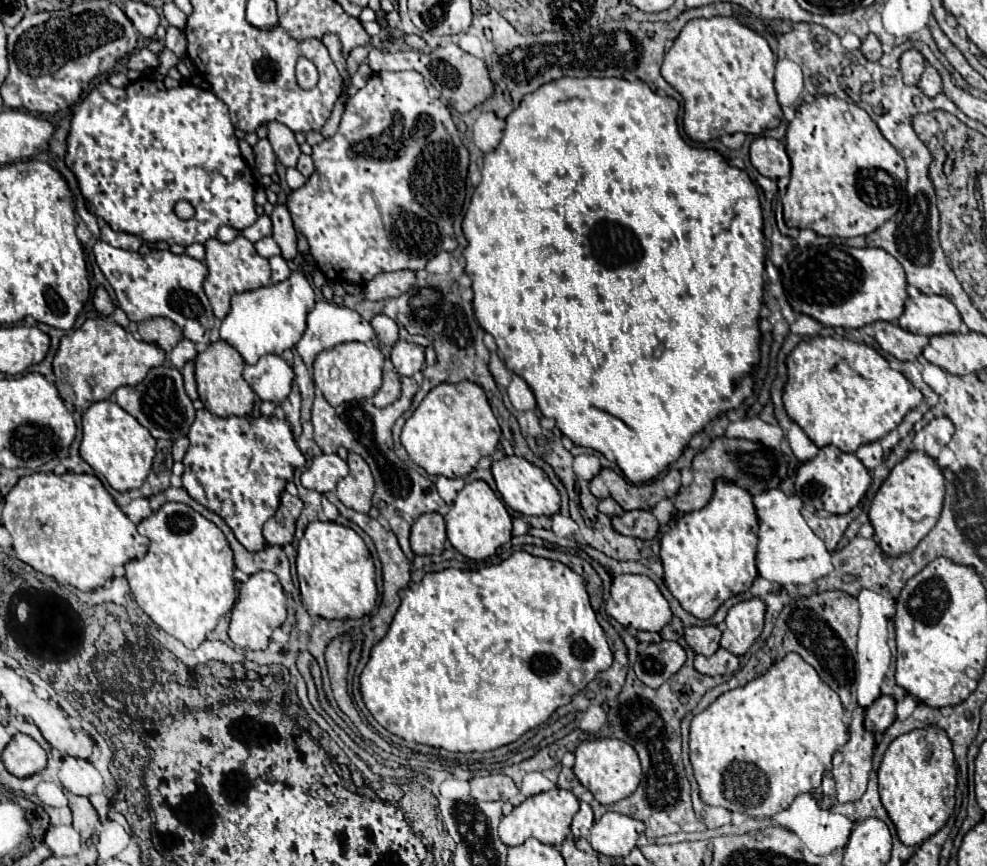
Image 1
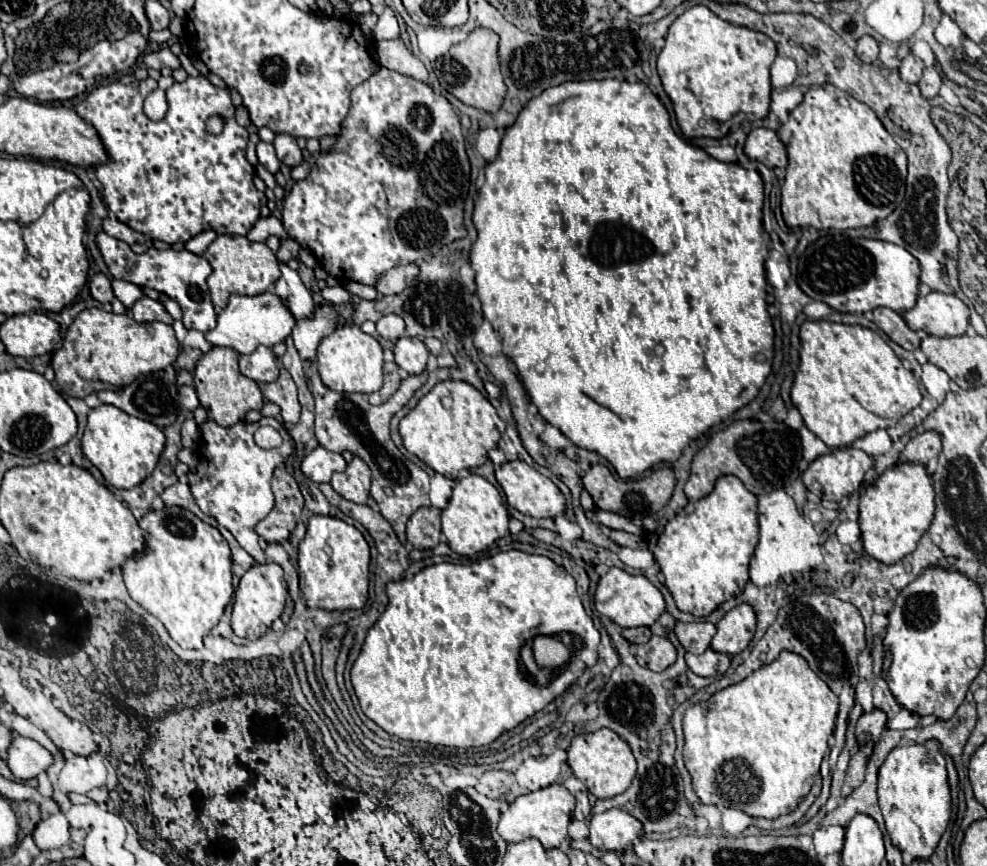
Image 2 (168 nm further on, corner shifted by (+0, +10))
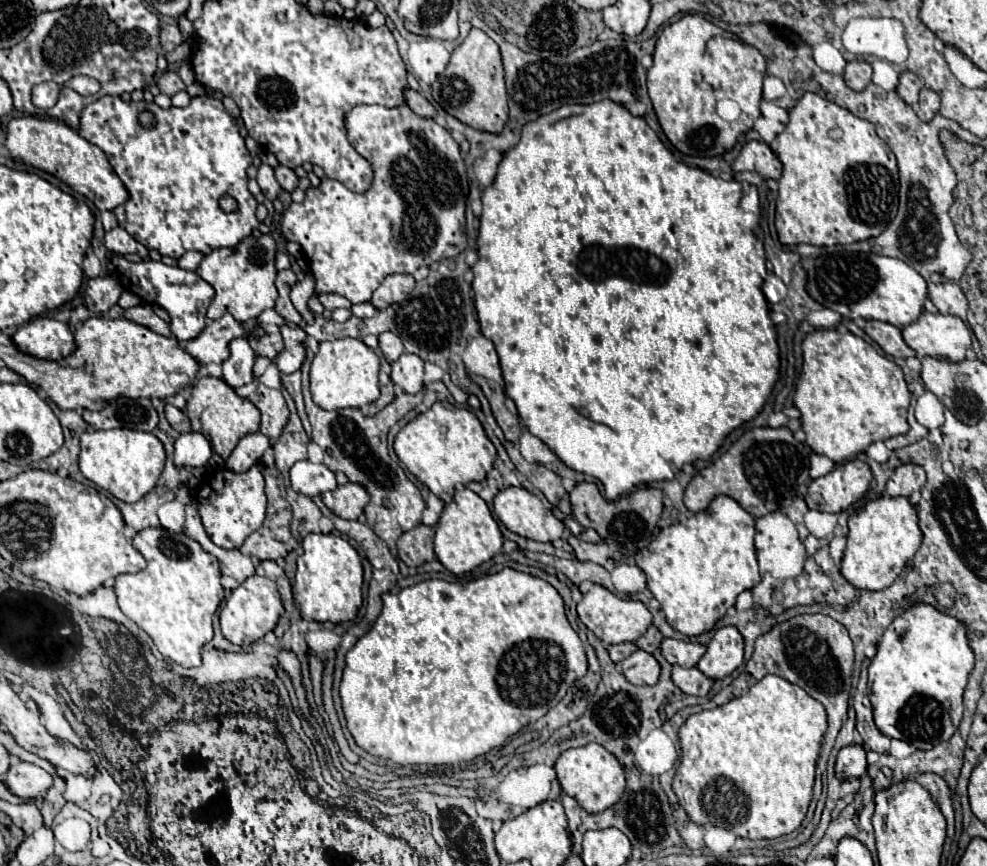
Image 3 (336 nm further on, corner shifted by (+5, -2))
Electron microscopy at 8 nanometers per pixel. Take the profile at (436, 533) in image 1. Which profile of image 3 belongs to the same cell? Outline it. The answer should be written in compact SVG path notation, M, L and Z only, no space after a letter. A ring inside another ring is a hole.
M419 524L419 526L411 528L409 532L405 532L397 540L399 558L407 566L421 566L425 562L431 562L435 558L435 552L433 552L433 536L435 536L435 530L431 526Z

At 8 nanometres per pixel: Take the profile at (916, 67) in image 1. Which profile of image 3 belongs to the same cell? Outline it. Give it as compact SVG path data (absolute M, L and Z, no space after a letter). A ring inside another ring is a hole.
M903 70L903 72L901 72L901 76L899 76L899 86L897 86L897 94L899 94L907 104L917 102L921 88L923 88L923 82L921 82L921 78L919 78L915 72L911 72L911 70Z

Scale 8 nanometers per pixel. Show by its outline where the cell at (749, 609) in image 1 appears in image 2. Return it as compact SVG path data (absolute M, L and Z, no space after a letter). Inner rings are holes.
M740 604L726 612L726 616L716 624L716 634L712 638L710 648L714 652L736 656L750 644L750 640L754 638L754 630L756 614L752 606Z

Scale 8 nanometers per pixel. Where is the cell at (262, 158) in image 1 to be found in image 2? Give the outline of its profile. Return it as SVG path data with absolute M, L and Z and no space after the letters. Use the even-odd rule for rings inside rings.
M260 142L260 144L256 146L256 154L258 154L258 162L260 162L270 174L276 174L276 172L278 172L280 160L278 160L278 156L276 156L272 144Z

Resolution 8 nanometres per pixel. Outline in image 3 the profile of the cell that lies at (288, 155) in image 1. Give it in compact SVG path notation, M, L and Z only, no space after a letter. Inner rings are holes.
M279 164L279 166L275 168L275 176L277 176L277 182L281 184L281 188L283 188L283 190L293 192L293 188L297 188L299 178L297 178L297 174L295 174L291 168L287 168L287 166Z

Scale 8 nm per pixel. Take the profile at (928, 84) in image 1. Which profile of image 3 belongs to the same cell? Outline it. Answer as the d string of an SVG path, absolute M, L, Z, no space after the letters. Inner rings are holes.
M923 88L921 94L919 94L919 100L915 104L915 112L921 120L929 122L939 112L939 96L933 90Z

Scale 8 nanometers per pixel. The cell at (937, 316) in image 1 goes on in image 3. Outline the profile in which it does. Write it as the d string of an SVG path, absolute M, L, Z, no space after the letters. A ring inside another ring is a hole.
M923 312L915 322L903 330L905 344L917 352L917 356L945 358L961 362L971 348L971 332L959 316L929 314Z

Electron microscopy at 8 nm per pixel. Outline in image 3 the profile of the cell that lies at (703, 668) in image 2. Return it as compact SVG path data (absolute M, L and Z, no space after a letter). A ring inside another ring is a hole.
M679 664L673 666L673 682L685 692L685 694L695 694L695 696L707 696L709 690L713 688L713 680L707 678L699 668L683 668Z

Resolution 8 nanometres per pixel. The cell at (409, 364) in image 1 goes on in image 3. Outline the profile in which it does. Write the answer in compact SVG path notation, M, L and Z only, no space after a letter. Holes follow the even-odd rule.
M401 354L391 366L391 380L407 394L417 394L423 388L423 360L419 356Z

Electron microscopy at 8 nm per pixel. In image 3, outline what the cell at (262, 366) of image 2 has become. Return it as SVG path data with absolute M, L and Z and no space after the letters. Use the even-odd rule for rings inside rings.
M241 338L231 340L229 348L231 348L231 356L223 364L223 380L233 388L253 382L255 380L253 364L257 358L255 350L249 346L247 340L241 340Z

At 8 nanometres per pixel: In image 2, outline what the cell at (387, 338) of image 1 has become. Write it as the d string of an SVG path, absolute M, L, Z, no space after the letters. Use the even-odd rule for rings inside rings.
M386 314L382 316L378 322L376 322L376 328L378 328L378 334L386 340L398 340L402 336L406 336L406 328L404 328L404 320L396 314Z

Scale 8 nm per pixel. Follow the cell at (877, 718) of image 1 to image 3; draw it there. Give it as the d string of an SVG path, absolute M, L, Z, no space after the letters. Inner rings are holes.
M851 744L839 750L837 754L837 764L835 764L837 776L841 780L847 778L861 778L867 770L867 752L859 744Z

